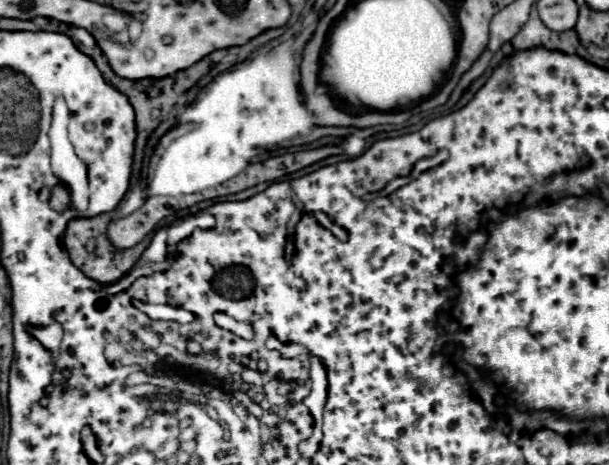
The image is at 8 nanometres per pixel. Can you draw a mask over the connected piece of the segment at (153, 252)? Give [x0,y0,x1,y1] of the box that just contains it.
[142,229,168,261]

